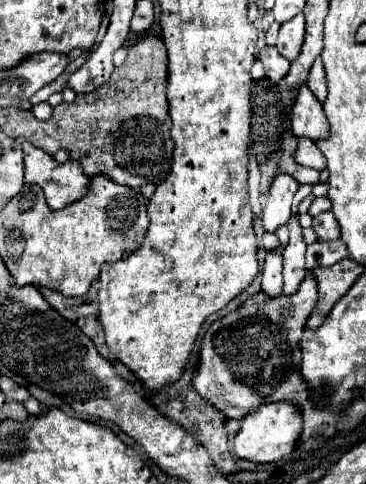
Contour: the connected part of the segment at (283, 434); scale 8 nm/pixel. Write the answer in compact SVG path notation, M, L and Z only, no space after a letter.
M293 404L257 406L241 420L241 428L235 436L235 454L241 460L249 460L255 464L279 462L283 456L295 450L299 430L301 430L301 420L297 420L297 408L293 408Z

